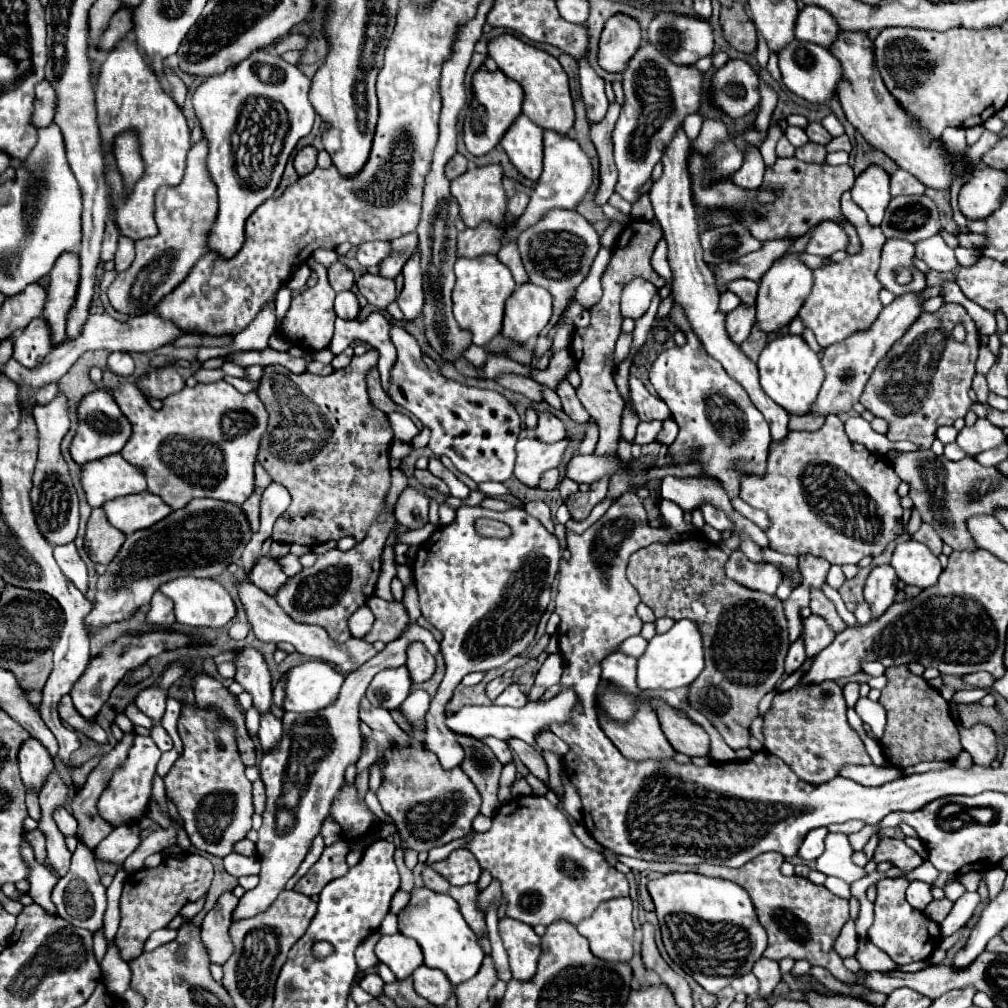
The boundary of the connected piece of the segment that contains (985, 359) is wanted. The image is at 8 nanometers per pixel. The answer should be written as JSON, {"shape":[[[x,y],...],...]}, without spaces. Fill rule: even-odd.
{"shape":[[[981,345],[975,366],[976,373],[986,375],[989,369],[992,367],[994,361],[995,357],[993,353],[991,353],[989,347],[987,347],[987,345]]]}

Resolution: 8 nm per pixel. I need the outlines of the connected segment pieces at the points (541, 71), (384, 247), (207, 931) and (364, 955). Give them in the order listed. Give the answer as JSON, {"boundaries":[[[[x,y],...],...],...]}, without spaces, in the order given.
{"boundaries":[[[[513,35],[495,37],[493,41],[489,41],[487,51],[489,51],[489,57],[495,59],[497,67],[509,79],[517,81],[523,87],[523,91],[525,91],[523,115],[527,115],[541,129],[549,129],[559,135],[569,135],[573,129],[573,123],[575,123],[575,111],[573,111],[571,93],[569,93],[567,73],[563,71],[561,63],[553,55],[549,55],[541,49],[535,49]]],[[[389,241],[363,243],[363,245],[359,245],[357,261],[359,261],[363,267],[379,265],[383,259],[387,259],[387,257],[389,257],[389,251],[391,251],[391,243],[389,243]]],[[[223,891],[215,907],[203,919],[201,939],[211,955],[211,963],[223,965],[225,959],[229,959],[229,955],[233,953],[233,943],[227,933],[231,925],[229,915],[233,911],[233,905],[237,905],[237,897],[233,895],[233,891]]],[[[375,931],[373,935],[369,935],[369,937],[357,947],[355,959],[358,968],[368,970],[378,963],[378,958],[375,955],[374,949],[380,937],[381,934],[378,931]]]]}

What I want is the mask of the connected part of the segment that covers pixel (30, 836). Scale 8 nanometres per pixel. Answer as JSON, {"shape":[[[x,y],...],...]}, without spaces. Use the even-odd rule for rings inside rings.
{"shape":[[[39,829],[25,831],[25,841],[31,845],[31,849],[35,853],[35,861],[37,863],[45,863],[47,851],[45,851],[45,837],[43,837],[43,833]]]}

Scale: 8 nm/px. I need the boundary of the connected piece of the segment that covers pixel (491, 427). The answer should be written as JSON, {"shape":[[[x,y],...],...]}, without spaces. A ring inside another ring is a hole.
{"shape":[[[391,325],[389,335],[397,347],[391,399],[431,429],[429,449],[437,457],[447,455],[457,471],[469,475],[477,483],[509,479],[513,475],[515,443],[521,431],[515,405],[497,391],[467,387],[451,379],[447,381],[443,375],[431,371],[423,361],[419,343],[403,327]]]}

